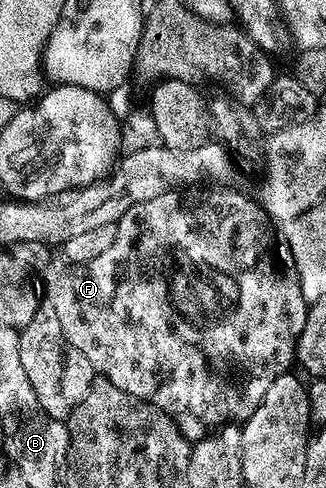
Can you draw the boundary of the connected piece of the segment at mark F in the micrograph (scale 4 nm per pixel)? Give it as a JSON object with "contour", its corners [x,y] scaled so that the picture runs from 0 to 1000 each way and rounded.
{"contour":[[[641,381],[653,385],[607,383],[601,389],[534,389],[528,393],[503,393],[488,398],[488,406],[463,406],[451,414],[426,414],[414,422],[402,422],[402,430],[390,430],[390,439],[377,439],[377,447],[359,453],[359,486],[340,512],[328,512],[319,520],[304,520],[304,529],[291,529],[291,537],[267,537],[264,541],[215,541],[190,539],[190,549],[141,547],[132,557],[138,582],[132,574],[132,607],[147,621],[169,627],[169,639],[181,643],[181,660],[193,666],[193,684],[206,684],[206,693],[218,701],[218,709],[230,709],[230,717],[242,717],[242,725],[255,725],[255,734],[267,734],[267,742],[279,742],[288,764],[307,777],[334,779],[353,791],[365,791],[365,799],[390,799],[390,807],[402,807],[429,820],[448,820],[463,832],[475,832],[488,840],[500,840],[500,848],[512,848],[537,865],[537,873],[549,873],[555,887],[586,906],[626,902],[632,893],[663,887],[696,869],[718,865],[748,865],[758,857],[770,857],[770,848],[782,848],[782,840],[794,832],[794,824],[807,824],[807,814],[819,809],[819,797],[828,795],[831,783],[844,783],[844,775],[865,770],[871,762],[890,760],[902,752],[911,736],[911,697],[929,684],[933,662],[942,660],[951,621],[929,611],[929,594],[923,582],[896,555],[859,557],[850,541],[837,535],[837,467],[831,445],[822,434],[801,422],[785,408],[761,410],[739,393],[721,393],[702,385],[709,381]]]}

